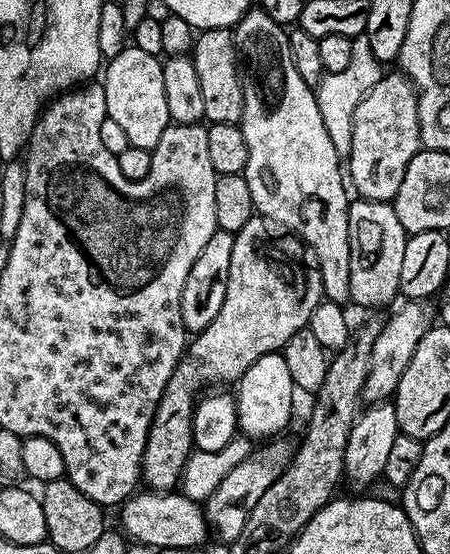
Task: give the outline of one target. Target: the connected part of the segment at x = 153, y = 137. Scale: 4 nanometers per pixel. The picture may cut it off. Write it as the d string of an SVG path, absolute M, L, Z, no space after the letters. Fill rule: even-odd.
M128 44L106 63L101 85L106 117L117 120L130 145L154 151L167 127L172 125L169 104L165 104L163 62L156 55L141 52L141 48Z

